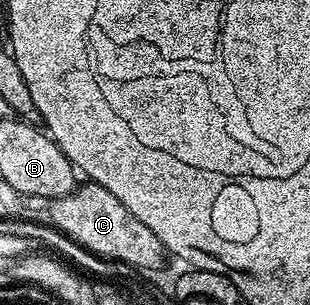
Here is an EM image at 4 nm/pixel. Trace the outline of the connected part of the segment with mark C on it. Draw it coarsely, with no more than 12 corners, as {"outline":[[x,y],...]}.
{"outline":[[106,187],[55,198],[51,224],[99,258],[156,269],[162,239]]}

